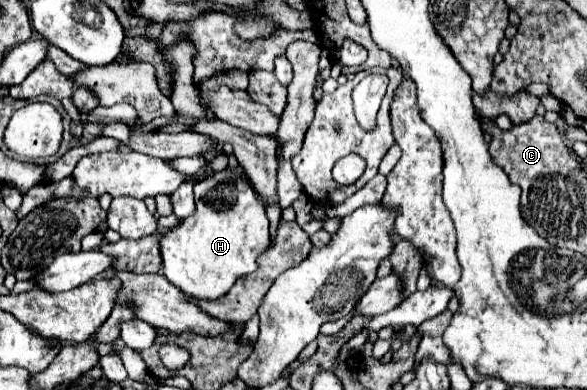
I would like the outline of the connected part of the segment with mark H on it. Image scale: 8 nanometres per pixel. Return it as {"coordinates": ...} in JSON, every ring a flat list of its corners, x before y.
{"coordinates":[[229,169,197,181,195,203,197,211,193,217,183,219,177,229,161,235,163,275,191,297,215,301,239,277,259,269,257,257,271,245,269,219,265,205,255,199,251,183,239,179]]}

